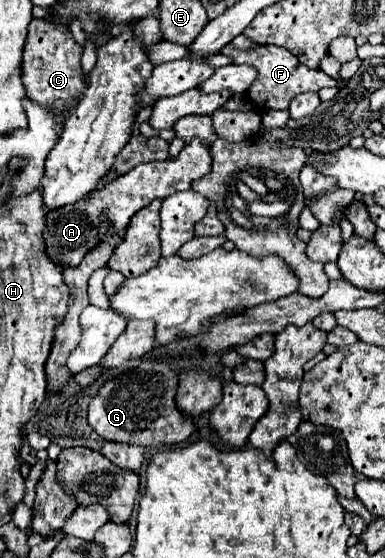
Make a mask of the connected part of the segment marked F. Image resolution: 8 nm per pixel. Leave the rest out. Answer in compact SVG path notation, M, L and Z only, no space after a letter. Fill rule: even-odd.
M258 46L254 50L238 50L236 48L236 50L228 52L228 56L232 56L236 64L244 62L244 64L250 64L250 66L254 66L258 70L256 84L246 92L246 96L254 104L256 112L288 110L288 104L290 104L290 100L296 94L302 94L302 92L318 92L324 86L336 86L338 84L326 72L322 72L318 68L312 70L312 68L304 66L302 62L298 62L298 58L294 54L288 54L288 50L278 48L278 46Z

